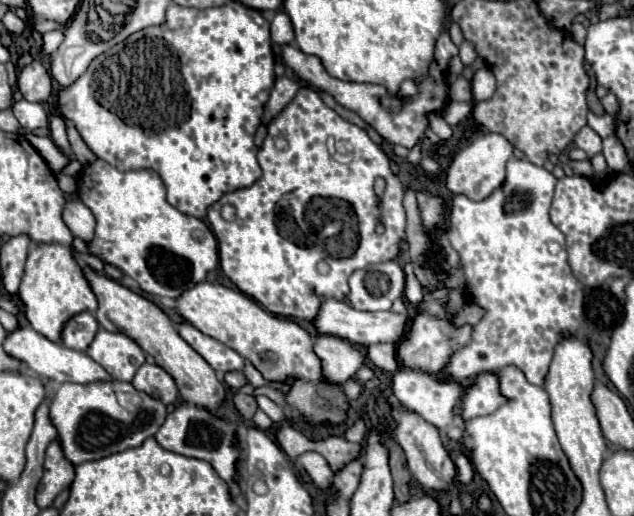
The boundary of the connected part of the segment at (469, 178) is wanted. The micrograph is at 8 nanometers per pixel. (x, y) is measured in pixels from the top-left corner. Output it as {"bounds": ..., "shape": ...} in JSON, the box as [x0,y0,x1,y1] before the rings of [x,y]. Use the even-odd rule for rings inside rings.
{"bounds":[446,133,512,201],"shape":[[[478,133],[470,145],[460,149],[460,153],[454,157],[446,171],[446,187],[454,195],[466,195],[468,199],[482,201],[486,195],[492,195],[494,189],[498,189],[504,183],[506,177],[506,161],[512,157],[512,145],[506,137],[498,133]]]}

